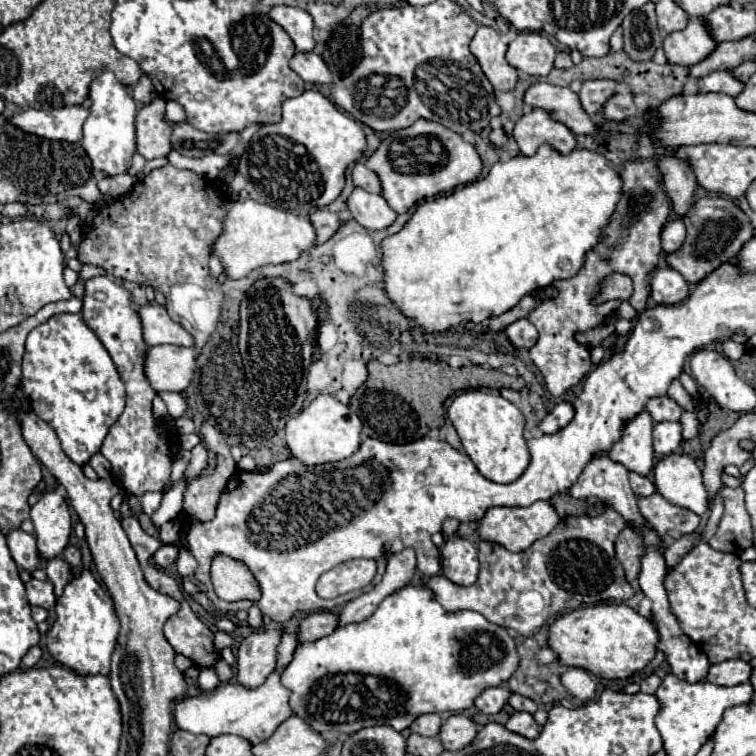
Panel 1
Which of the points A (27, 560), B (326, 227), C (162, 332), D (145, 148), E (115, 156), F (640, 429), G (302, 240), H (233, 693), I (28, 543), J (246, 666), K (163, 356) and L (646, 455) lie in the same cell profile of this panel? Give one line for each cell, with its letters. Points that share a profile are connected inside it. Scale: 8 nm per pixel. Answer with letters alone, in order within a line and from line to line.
A I
B
C
D
E
F L
G
H
J
K

